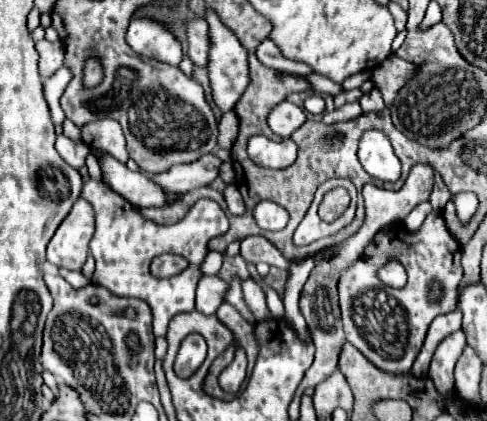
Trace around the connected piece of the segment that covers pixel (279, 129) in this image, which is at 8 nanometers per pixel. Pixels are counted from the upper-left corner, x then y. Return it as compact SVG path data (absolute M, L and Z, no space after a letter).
M281 101L269 115L269 127L281 137L289 137L299 125L305 123L305 111L291 101Z

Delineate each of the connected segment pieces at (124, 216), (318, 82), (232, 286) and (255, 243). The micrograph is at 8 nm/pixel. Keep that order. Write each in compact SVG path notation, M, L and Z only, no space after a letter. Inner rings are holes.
M89 179L83 185L81 199L91 203L91 207L95 209L95 233L89 241L91 255L97 263L93 283L107 287L119 297L137 297L147 301L153 313L153 333L165 335L167 323L175 313L195 309L195 287L201 277L199 265L207 255L207 241L229 231L227 215L213 199L199 199L199 203L195 203L179 223L155 225L153 221L143 219L129 201L111 191L107 183L95 179ZM163 253L185 257L189 261L189 267L169 279L155 277L149 265Z
M285 73L285 75L293 75L293 77L299 77L299 79L305 79L307 83L311 83L311 89L313 93L329 93L329 95L337 95L341 93L341 85L333 83L331 79L323 77L323 75L317 75L317 73L311 73L311 75L295 75L295 73Z
M233 277L231 281L229 281L229 289L227 289L227 293L225 293L225 303L231 303L247 321L255 321L255 317L253 317L253 313L247 309L247 305L245 305L245 301L243 301L243 293L241 293L241 279L239 277Z
M253 235L241 241L241 257L249 263L267 263L284 270L288 270L290 262L286 260L282 253L275 249L265 237Z

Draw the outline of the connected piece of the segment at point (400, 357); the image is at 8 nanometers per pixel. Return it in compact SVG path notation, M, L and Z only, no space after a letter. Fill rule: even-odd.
M431 212L417 231L405 231L399 223L379 229L363 247L359 261L343 269L339 277L339 305L347 341L383 371L409 371L423 345L431 321L437 315L457 309L457 285L463 279L459 257L461 245L449 235L449 229L439 212ZM401 243L405 243L405 249L399 249ZM387 257L399 257L399 263L405 267L405 287L391 289L389 285L383 285L379 277L375 277L375 269L379 269ZM431 279L437 279L443 287L445 297L439 303L431 303L427 299L427 287Z

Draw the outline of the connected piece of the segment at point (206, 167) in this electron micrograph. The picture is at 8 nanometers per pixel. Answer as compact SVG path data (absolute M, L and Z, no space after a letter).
M209 153L207 157L201 157L193 163L175 165L175 169L155 175L151 181L155 181L155 185L159 185L165 193L187 193L209 185L217 177L219 165L221 161Z

